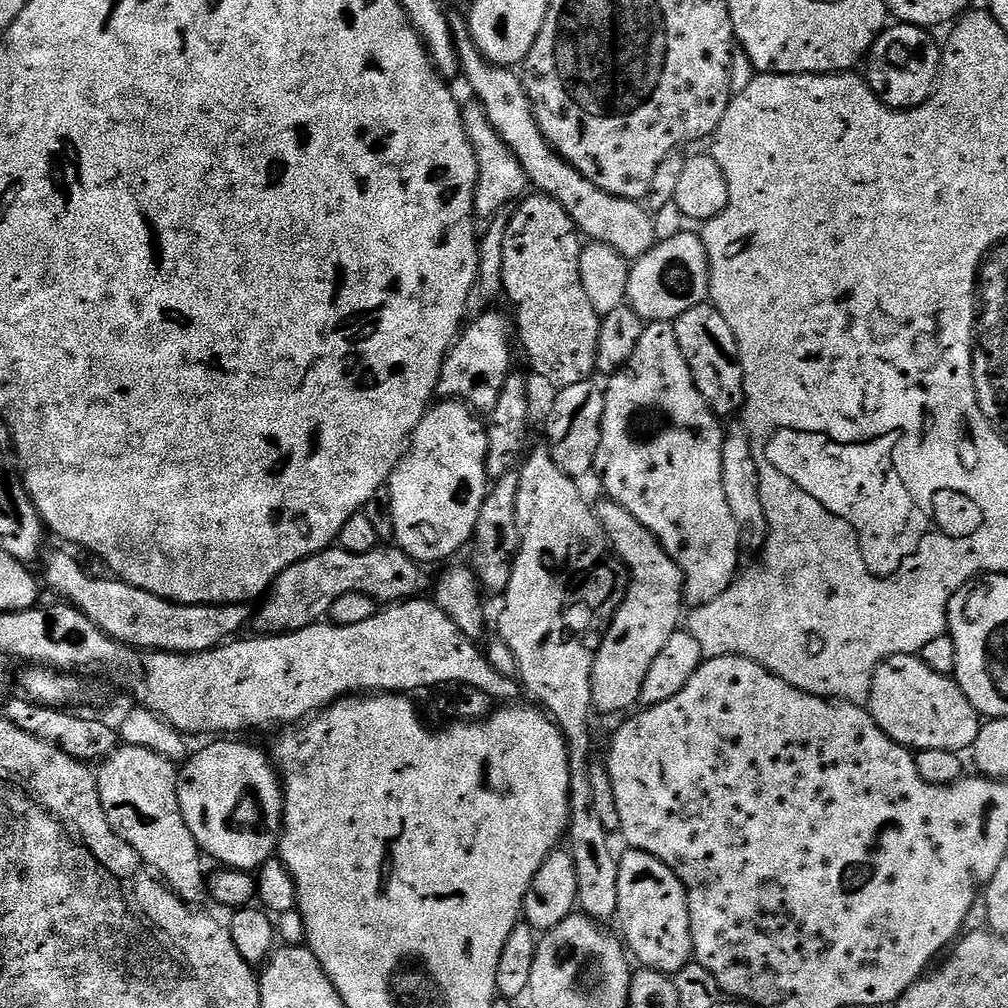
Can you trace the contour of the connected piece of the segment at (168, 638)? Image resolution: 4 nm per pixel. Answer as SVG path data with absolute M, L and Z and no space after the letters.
M52 552L48 556L48 561L44 564L44 576L42 572L42 580L52 592L57 592L61 601L67 602L72 605L73 608L79 610L82 614L86 614L86 618L90 618L90 622L94 622L94 626L98 626L98 630L102 630L110 638L114 638L120 644L125 644L127 648L139 648L146 652L179 652L182 656L188 656L191 652L209 652L212 648L221 647L233 638L239 637L240 632L244 627L249 627L250 621L253 619L254 612L248 604L175 604L170 602L166 598L158 598L158 594L150 594L146 590L138 590L138 586L130 586L122 579L119 578L107 578L103 580L100 576L91 576L74 557L68 552Z

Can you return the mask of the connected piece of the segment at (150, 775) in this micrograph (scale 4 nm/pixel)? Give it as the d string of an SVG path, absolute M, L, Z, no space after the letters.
M122 746L99 765L96 785L100 791L102 810L112 829L140 855L153 873L162 877L163 883L177 893L185 904L196 906L206 896L206 871L204 872L204 864L200 861L200 847L196 845L194 834L190 834L190 826L186 826L186 818L182 818L176 785L177 775L177 765L162 758L162 754L154 754L145 748Z

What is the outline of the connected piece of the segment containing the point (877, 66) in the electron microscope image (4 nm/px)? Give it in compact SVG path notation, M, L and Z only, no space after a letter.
M897 23L886 28L872 44L866 58L865 79L881 104L896 111L908 111L925 103L932 95L940 73L939 43L927 29Z

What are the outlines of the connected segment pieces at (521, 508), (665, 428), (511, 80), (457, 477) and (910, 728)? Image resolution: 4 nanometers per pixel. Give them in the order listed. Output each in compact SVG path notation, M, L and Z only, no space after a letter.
M547 447L540 448L537 452L529 451L523 464L519 467L518 475L520 478L520 486L518 488L518 530L520 531L520 553L516 556L516 565L512 571L510 578L510 586L502 593L504 600L504 609L500 612L500 632L499 639L503 640L506 646L510 646L510 650L516 659L518 669L518 680L522 685L523 691L533 696L535 703L539 705L543 711L555 720L560 731L564 733L568 741L568 761L570 762L570 812L569 812L569 831L568 831L568 850L572 854L572 861L575 864L575 873L578 876L579 894L577 896L577 905L579 909L587 916L597 922L608 922L608 919L617 917L618 906L618 864L619 859L613 854L610 846L610 834L605 830L604 825L599 819L598 813L594 810L594 792L590 783L593 767L590 766L590 758L592 756L592 736L588 733L588 719L594 716L592 706L592 667L588 664L588 656L584 656L584 648L576 648L576 644L564 644L564 636L560 636L560 600L564 600L564 580L568 580L568 572L572 572L572 568L588 568L588 564L592 564L592 560L596 560L596 556L600 556L600 535L604 533L600 520L596 517L593 505L584 501L584 496L580 493L580 488L573 477L567 476L561 468L556 465L551 451Z
M667 320L653 324L645 323L644 332L634 347L633 356L607 382L609 384L606 384L604 388L602 442L598 446L595 467L595 471L600 472L600 480L604 483L605 490L608 491L605 492L607 499L617 500L622 506L626 506L626 510L630 510L630 514L634 514L634 518L638 518L638 522L642 522L642 526L646 526L646 530L650 530L656 535L658 542L666 550L666 554L670 554L670 558L674 558L678 570L682 570L684 575L684 598L687 607L694 609L706 606L710 602L714 602L714 598L721 596L736 579L742 568L742 563L740 564L742 549L738 534L738 522L734 522L734 514L726 502L726 490L722 490L724 481L722 478L722 446L724 445L725 429L712 407L706 402L706 398L702 398L702 394L690 374L690 366L686 366L682 346L678 346L675 323Z
M467 19L451 21L453 41L460 60L462 79L472 87L475 103L485 112L490 126L501 136L502 142L513 152L522 166L527 183L537 193L554 198L570 214L577 229L592 242L605 244L628 262L638 259L657 244L653 213L641 201L611 196L606 190L594 186L574 166L570 166L549 144L532 113L532 103L524 89L524 81L511 67L492 64L480 53L468 32Z
M445 399L440 403L444 404L433 403L424 413L422 422L418 422L408 452L392 471L386 485L390 506L394 510L395 547L401 548L411 560L424 566L448 560L455 552L471 545L472 535L478 526L478 514L482 511L490 487L490 477L486 470L488 430L485 421L459 400Z
M919 655L891 656L889 660L876 667L876 673L872 679L872 689L868 699L867 709L872 713L874 722L894 742L909 750L946 750L964 754L971 749L974 738L978 738L978 730L982 723L982 717L976 707L966 698L966 694L960 689L955 679L942 674L934 674L926 662L920 660Z

